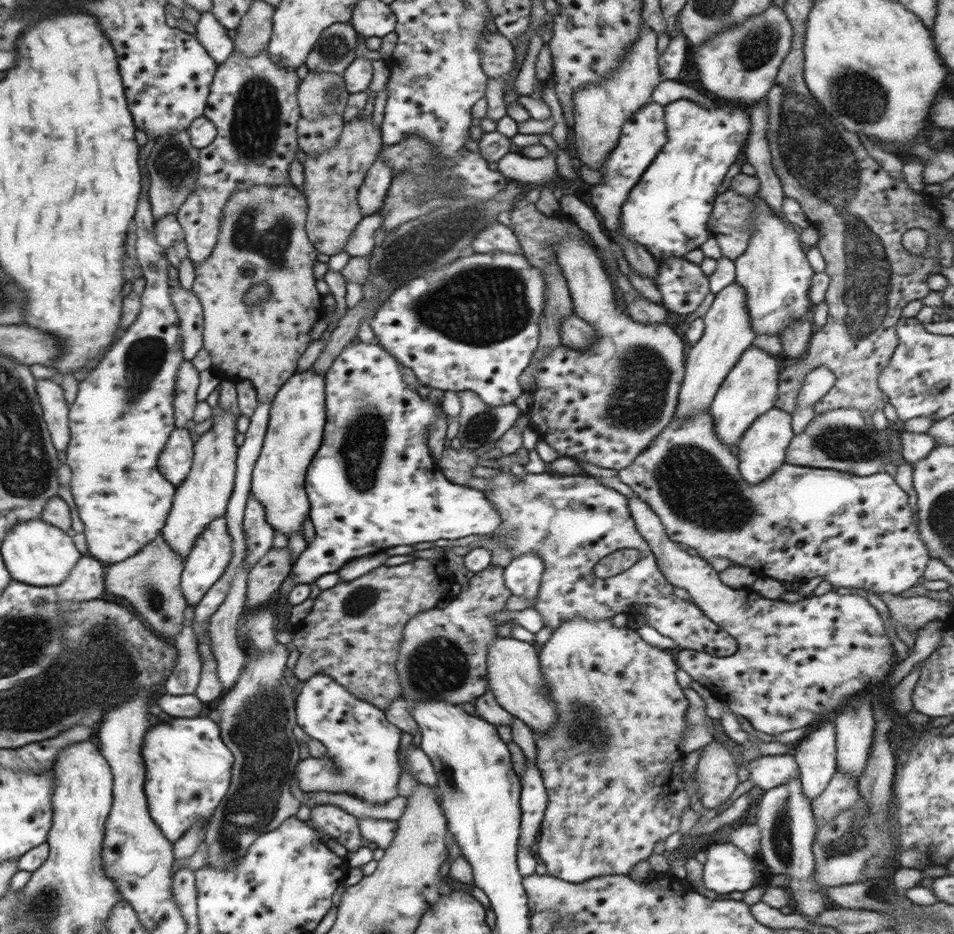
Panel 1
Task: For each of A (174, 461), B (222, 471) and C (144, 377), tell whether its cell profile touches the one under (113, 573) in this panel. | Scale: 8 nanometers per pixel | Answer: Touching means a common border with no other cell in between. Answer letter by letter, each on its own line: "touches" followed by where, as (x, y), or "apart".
A: apart
B: touches (171, 548)
C: touches (135, 553)

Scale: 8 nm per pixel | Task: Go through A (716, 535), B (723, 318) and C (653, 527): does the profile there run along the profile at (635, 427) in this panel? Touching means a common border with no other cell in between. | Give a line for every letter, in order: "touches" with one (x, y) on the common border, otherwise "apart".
A: touches (646, 447)
B: touches (679, 389)
C: apart

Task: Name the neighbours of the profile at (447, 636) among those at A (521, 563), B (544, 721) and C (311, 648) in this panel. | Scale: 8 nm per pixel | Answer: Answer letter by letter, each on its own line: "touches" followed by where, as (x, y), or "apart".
A: touches (504, 582)
B: touches (486, 660)
C: touches (398, 648)

